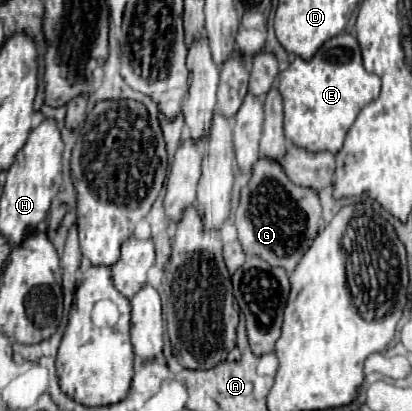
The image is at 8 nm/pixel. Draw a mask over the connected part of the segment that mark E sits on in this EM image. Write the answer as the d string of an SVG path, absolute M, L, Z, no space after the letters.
M338 34L326 40L312 60L294 58L292 64L280 72L278 90L284 98L286 138L310 152L328 150L336 154L358 112L378 98L380 86L380 78L364 70L360 44L352 34Z

